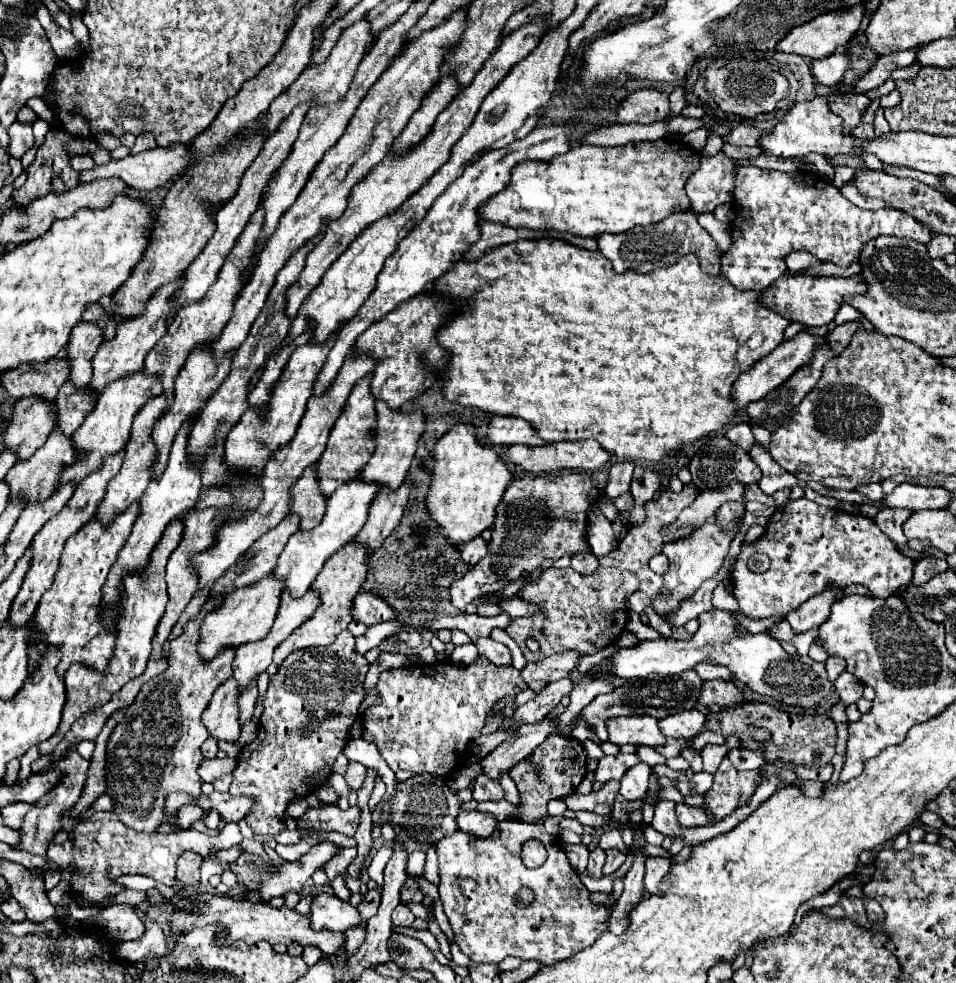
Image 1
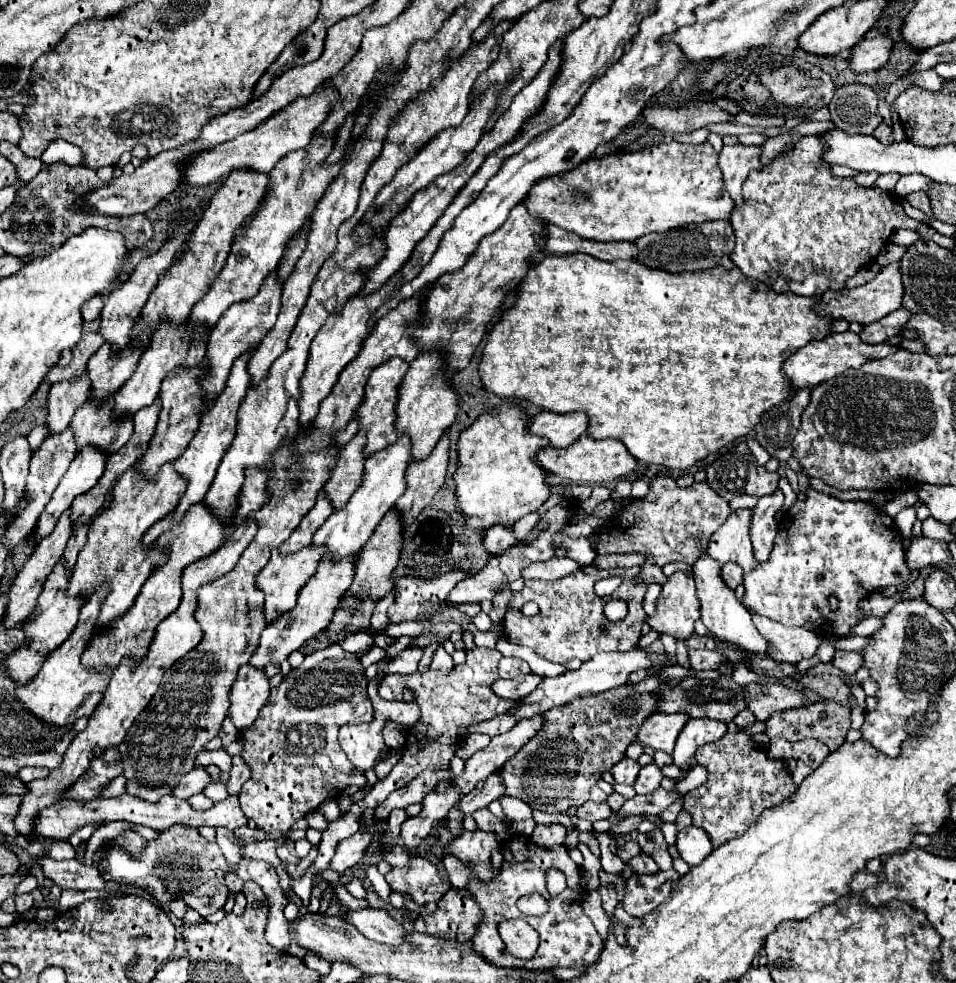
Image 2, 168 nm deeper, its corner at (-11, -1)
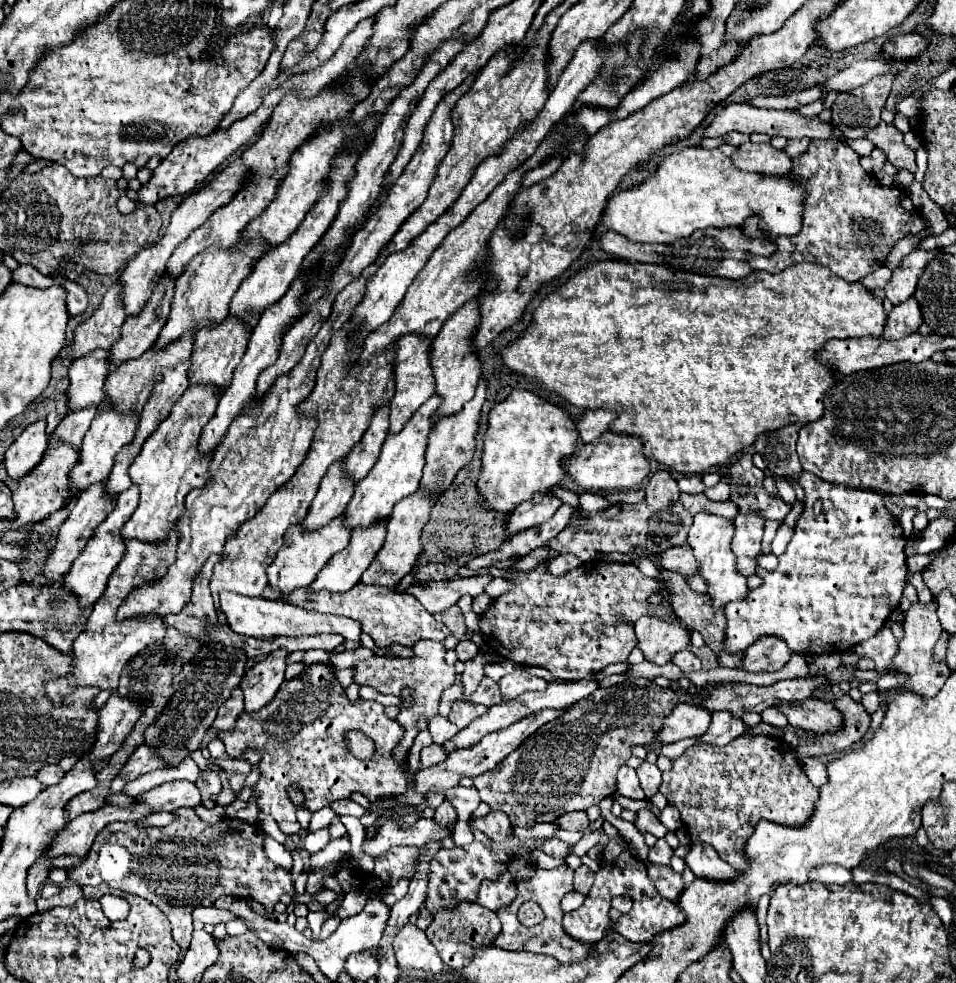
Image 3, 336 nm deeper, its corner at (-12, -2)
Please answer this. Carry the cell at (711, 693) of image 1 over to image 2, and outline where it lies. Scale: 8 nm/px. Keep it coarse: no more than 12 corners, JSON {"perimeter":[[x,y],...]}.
{"perimeter":[[750,683],[748,709],[758,721],[800,709],[808,699],[784,685]]}

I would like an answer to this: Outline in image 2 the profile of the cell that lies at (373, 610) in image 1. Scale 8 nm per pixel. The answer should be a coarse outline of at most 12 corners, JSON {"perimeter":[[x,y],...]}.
{"perimeter":[[466,571],[402,577],[388,609],[392,623],[434,611]]}

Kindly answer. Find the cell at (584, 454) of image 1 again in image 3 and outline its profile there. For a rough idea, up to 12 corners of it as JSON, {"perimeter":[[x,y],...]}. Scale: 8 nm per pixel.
{"perimeter":[[603,432],[563,460],[583,490],[631,490],[649,474],[635,436]]}

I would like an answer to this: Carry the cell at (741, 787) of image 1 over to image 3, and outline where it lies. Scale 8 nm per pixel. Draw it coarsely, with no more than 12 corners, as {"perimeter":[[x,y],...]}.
{"perimeter":[[787,742],[687,748],[661,792],[739,872],[761,818],[799,826],[819,790]]}

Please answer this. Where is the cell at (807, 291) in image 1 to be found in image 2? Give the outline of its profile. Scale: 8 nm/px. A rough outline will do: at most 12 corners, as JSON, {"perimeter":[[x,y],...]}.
{"perimeter":[[900,263],[856,289],[826,291],[816,309],[868,325],[902,305]]}

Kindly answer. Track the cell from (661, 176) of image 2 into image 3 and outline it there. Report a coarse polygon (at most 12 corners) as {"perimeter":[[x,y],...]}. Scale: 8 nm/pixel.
{"perimeter":[[719,148],[663,158],[601,224],[633,242],[699,228],[801,230],[793,176],[737,170]]}

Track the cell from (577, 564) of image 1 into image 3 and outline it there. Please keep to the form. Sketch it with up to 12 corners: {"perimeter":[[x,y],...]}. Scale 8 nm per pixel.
{"perimeter":[[689,546],[647,556],[657,568],[683,576],[697,572]]}

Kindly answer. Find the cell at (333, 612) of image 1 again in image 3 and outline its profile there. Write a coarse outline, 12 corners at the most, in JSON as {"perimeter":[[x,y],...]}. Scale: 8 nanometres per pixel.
{"perimeter":[[437,494],[397,502],[361,584],[395,588],[421,552]]}

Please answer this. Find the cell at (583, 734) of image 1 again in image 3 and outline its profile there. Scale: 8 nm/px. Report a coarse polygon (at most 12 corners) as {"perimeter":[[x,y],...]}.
{"perimeter":[[623,766],[617,774],[617,792],[645,800],[637,772]]}

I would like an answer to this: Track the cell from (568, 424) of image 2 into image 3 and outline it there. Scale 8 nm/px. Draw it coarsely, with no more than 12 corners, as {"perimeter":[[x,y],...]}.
{"perimeter":[[589,410],[575,422],[579,440],[593,442],[609,430],[615,412]]}

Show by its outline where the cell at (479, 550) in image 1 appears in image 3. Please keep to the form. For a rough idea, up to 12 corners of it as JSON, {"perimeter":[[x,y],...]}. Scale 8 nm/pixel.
{"perimeter":[[551,494],[535,496],[509,514],[505,534],[549,520],[559,506]]}

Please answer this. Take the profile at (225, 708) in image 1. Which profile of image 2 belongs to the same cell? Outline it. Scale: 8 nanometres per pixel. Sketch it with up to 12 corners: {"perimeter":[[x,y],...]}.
{"perimeter":[[244,665],[230,691],[230,719],[250,727],[270,697],[264,669]]}

